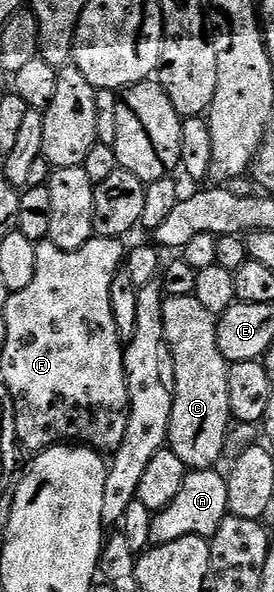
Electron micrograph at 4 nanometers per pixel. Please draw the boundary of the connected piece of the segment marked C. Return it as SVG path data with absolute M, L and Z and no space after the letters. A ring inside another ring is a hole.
M195 296L165 297L162 304L162 324L164 325L164 345L172 355L172 375L174 376L174 408L170 412L170 428L167 445L182 460L189 470L210 470L217 465L216 461L224 458L224 441L230 423L233 421L230 408L230 392L226 388L228 367L230 363L218 352L216 335L217 319Z

